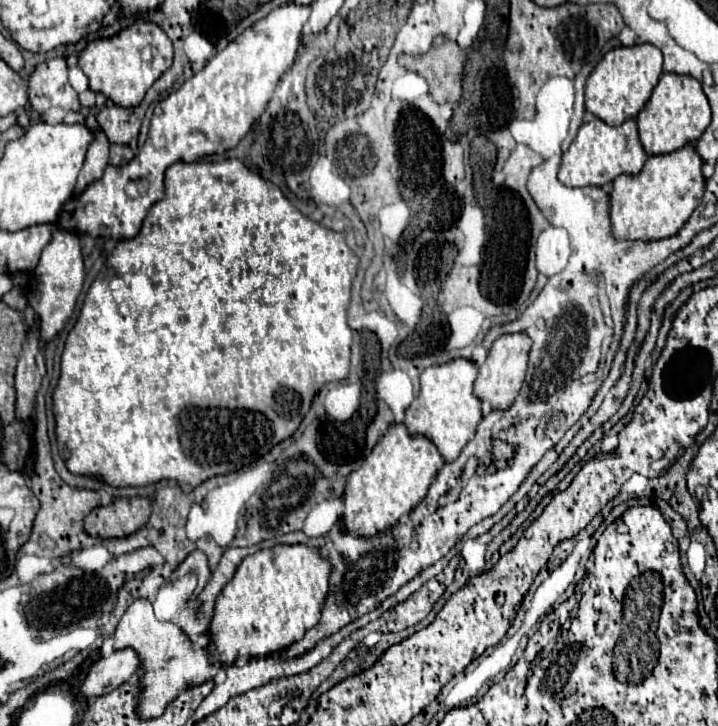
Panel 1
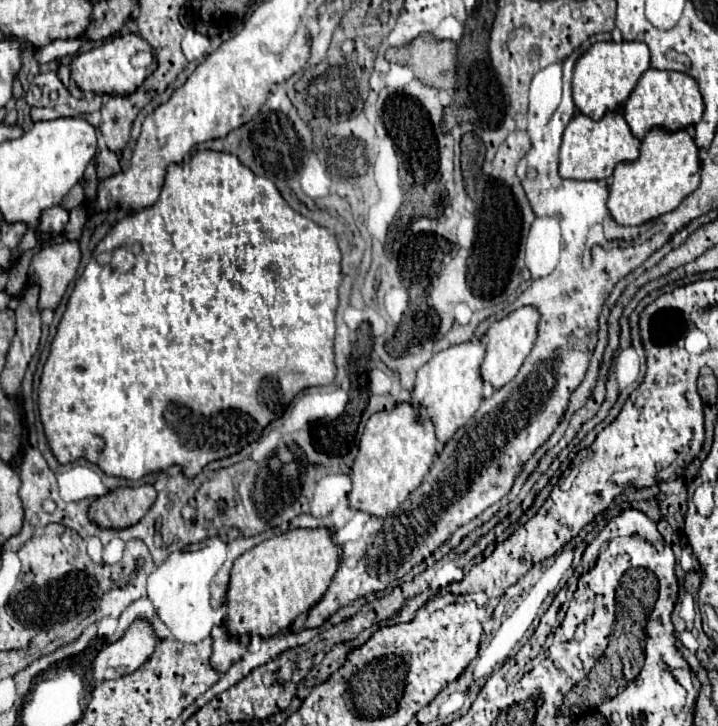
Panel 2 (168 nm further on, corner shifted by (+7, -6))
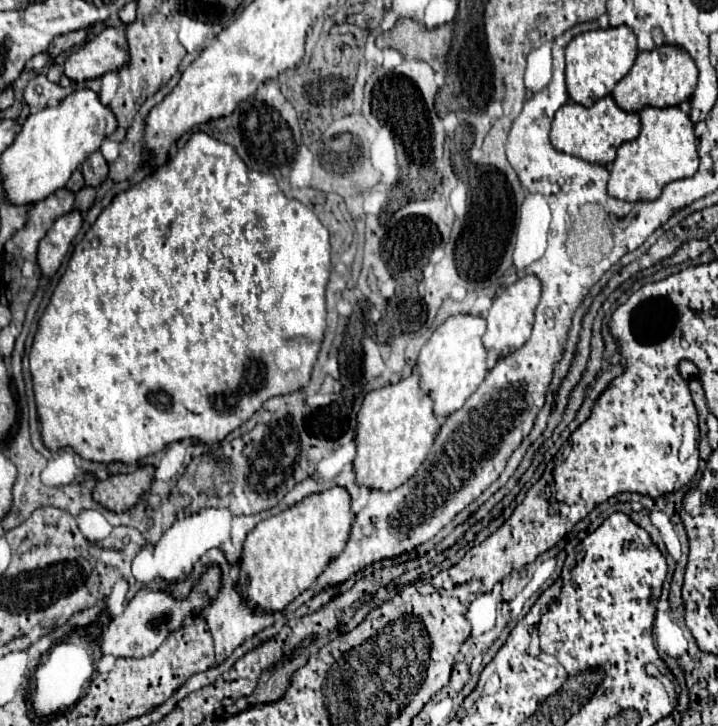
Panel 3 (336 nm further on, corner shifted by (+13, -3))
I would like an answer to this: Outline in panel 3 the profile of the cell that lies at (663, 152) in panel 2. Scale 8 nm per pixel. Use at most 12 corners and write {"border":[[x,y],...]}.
{"border":[[645,107],[607,193],[655,201],[697,173],[697,139],[679,107]]}

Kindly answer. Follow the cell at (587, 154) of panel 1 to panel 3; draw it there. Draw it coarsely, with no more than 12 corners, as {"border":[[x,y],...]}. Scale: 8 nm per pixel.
{"border":[[613,97],[591,107],[565,103],[551,145],[609,165],[619,145],[637,139],[639,117]]}

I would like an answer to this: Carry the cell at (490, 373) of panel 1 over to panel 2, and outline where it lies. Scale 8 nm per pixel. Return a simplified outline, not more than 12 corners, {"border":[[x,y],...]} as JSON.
{"border":[[521,306],[489,326],[481,376],[515,378],[535,344],[539,310]]}

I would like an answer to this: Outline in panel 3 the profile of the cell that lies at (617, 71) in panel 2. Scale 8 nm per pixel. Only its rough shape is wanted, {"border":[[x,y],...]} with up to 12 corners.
{"border":[[627,25],[577,35],[565,52],[569,97],[607,97],[637,59]]}

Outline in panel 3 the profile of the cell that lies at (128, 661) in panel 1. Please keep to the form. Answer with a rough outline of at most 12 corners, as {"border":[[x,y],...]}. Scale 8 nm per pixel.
{"border":[[211,567],[187,601],[141,589],[101,637],[101,655],[145,657],[219,591]]}

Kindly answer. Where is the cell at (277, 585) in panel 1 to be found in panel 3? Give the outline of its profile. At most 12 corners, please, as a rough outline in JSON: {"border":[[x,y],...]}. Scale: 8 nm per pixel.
{"border":[[343,487],[261,521],[237,587],[283,611],[345,547]]}

